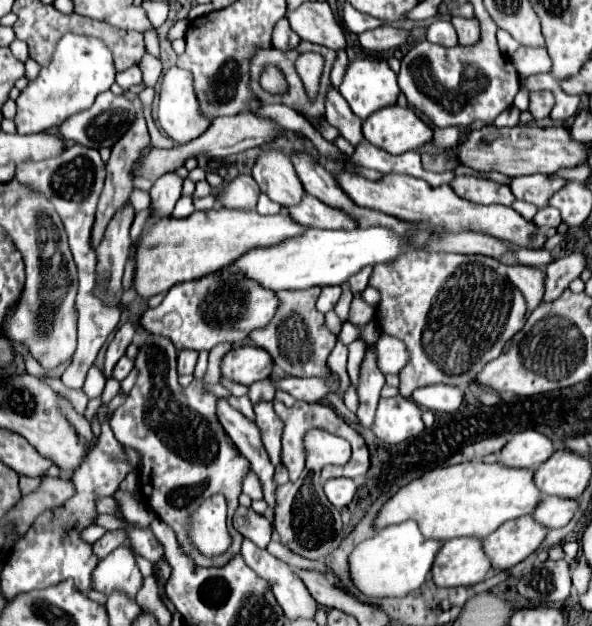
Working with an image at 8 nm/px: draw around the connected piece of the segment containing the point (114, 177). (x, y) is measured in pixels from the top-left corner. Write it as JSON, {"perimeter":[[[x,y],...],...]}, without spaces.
{"perimeter":[[[137,114],[137,120],[133,122],[133,126],[129,128],[129,132],[125,132],[125,136],[121,140],[115,142],[115,146],[111,148],[111,156],[109,156],[109,162],[107,162],[107,178],[105,178],[105,188],[101,192],[101,198],[99,198],[99,206],[97,206],[97,212],[95,212],[95,224],[93,224],[93,248],[101,242],[101,236],[109,224],[109,220],[115,216],[117,208],[121,208],[121,204],[125,204],[129,200],[129,194],[133,190],[133,180],[131,180],[131,170],[133,170],[133,164],[135,160],[139,158],[139,154],[149,148],[151,142],[149,142],[149,132],[147,132],[147,124],[143,120],[141,114]]]}

